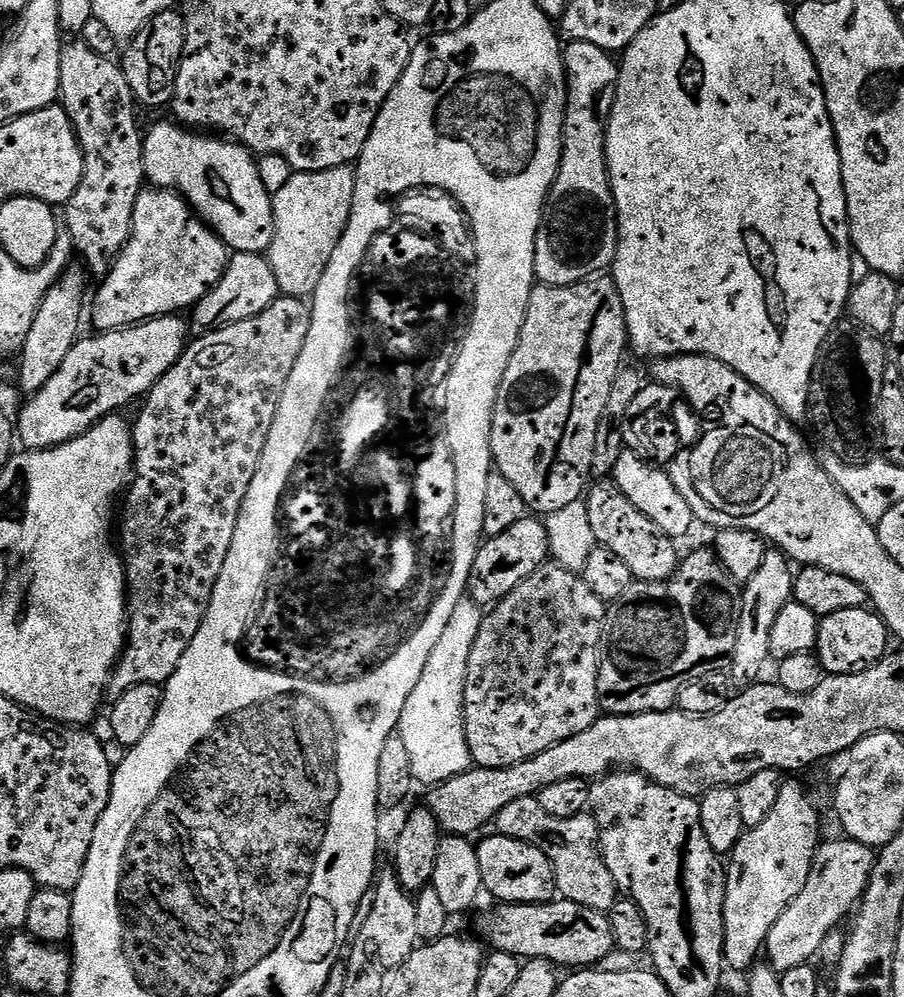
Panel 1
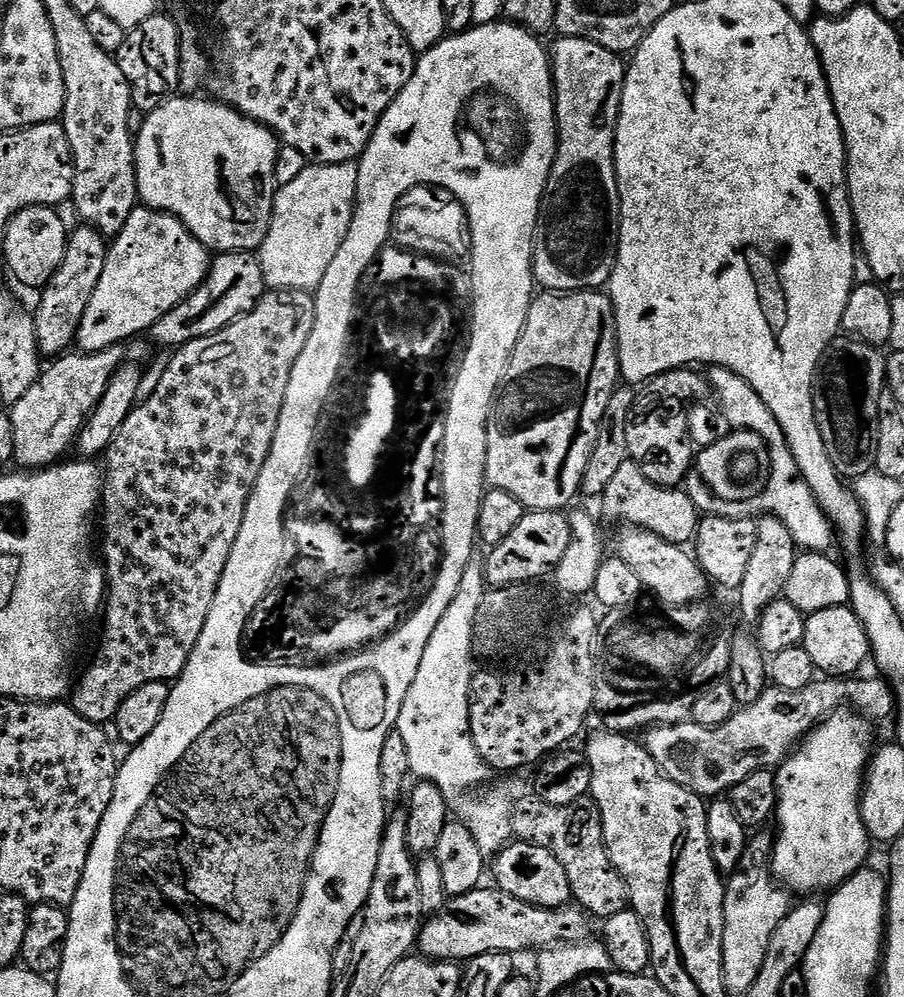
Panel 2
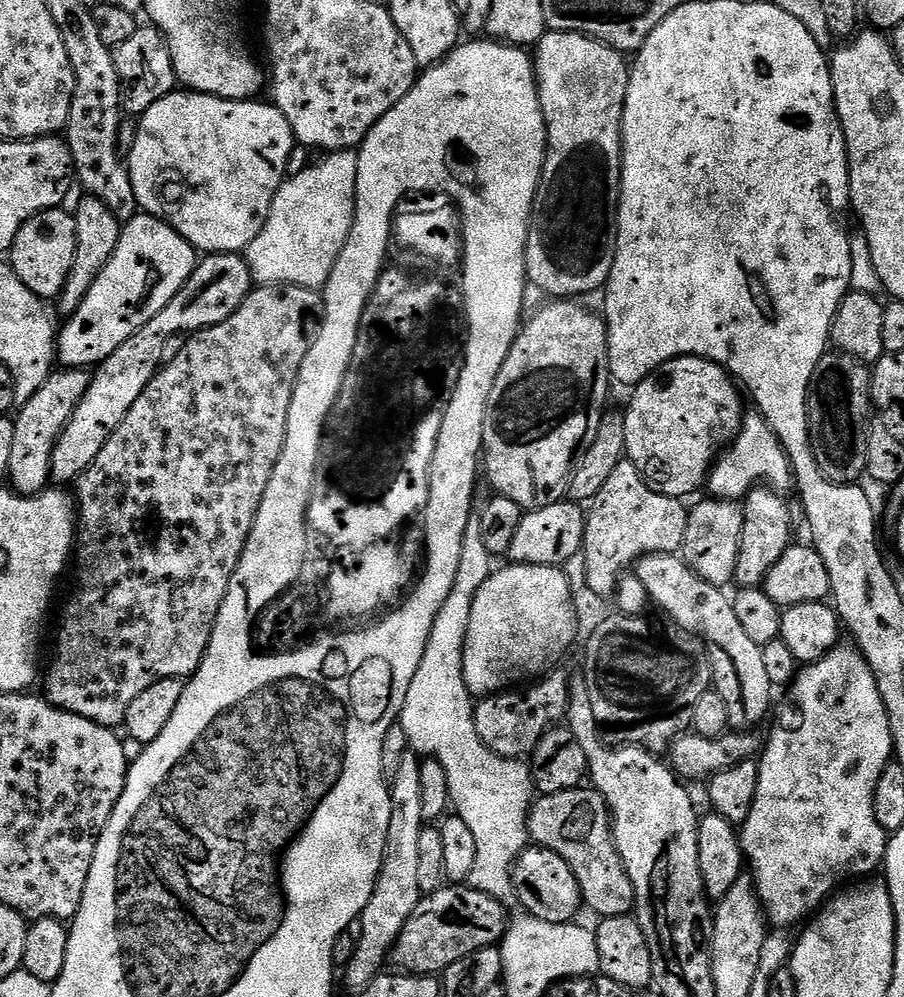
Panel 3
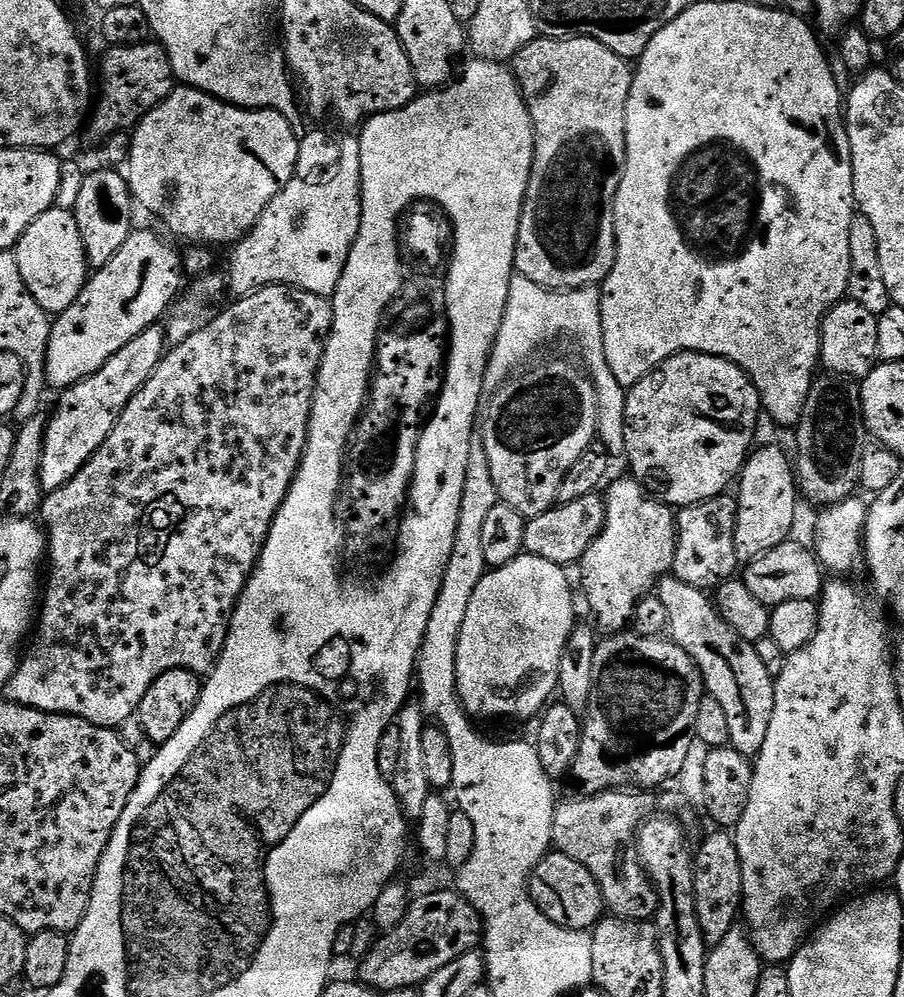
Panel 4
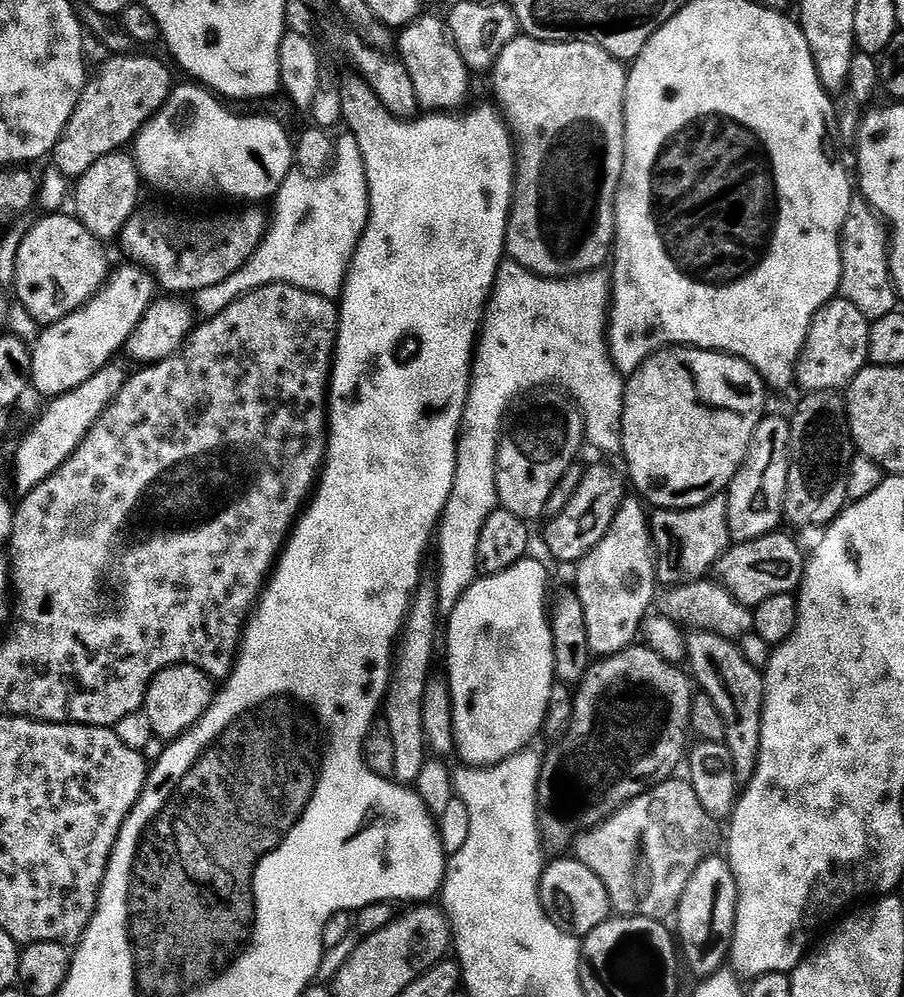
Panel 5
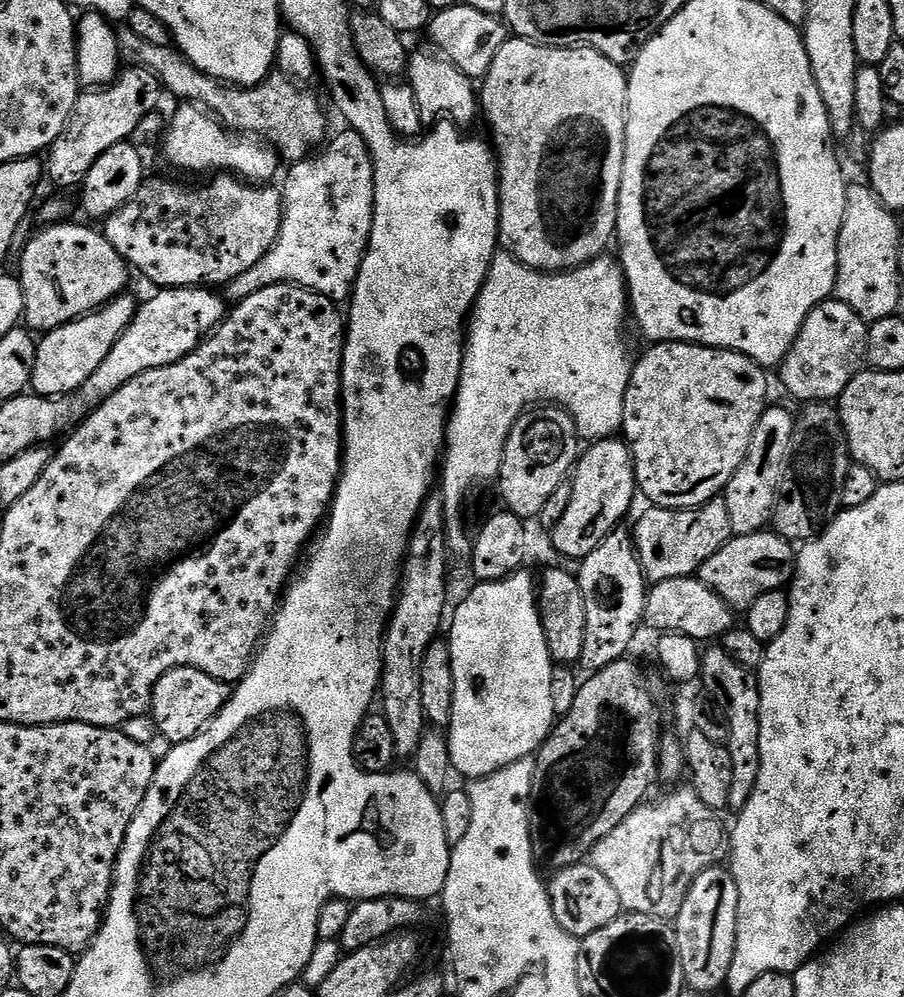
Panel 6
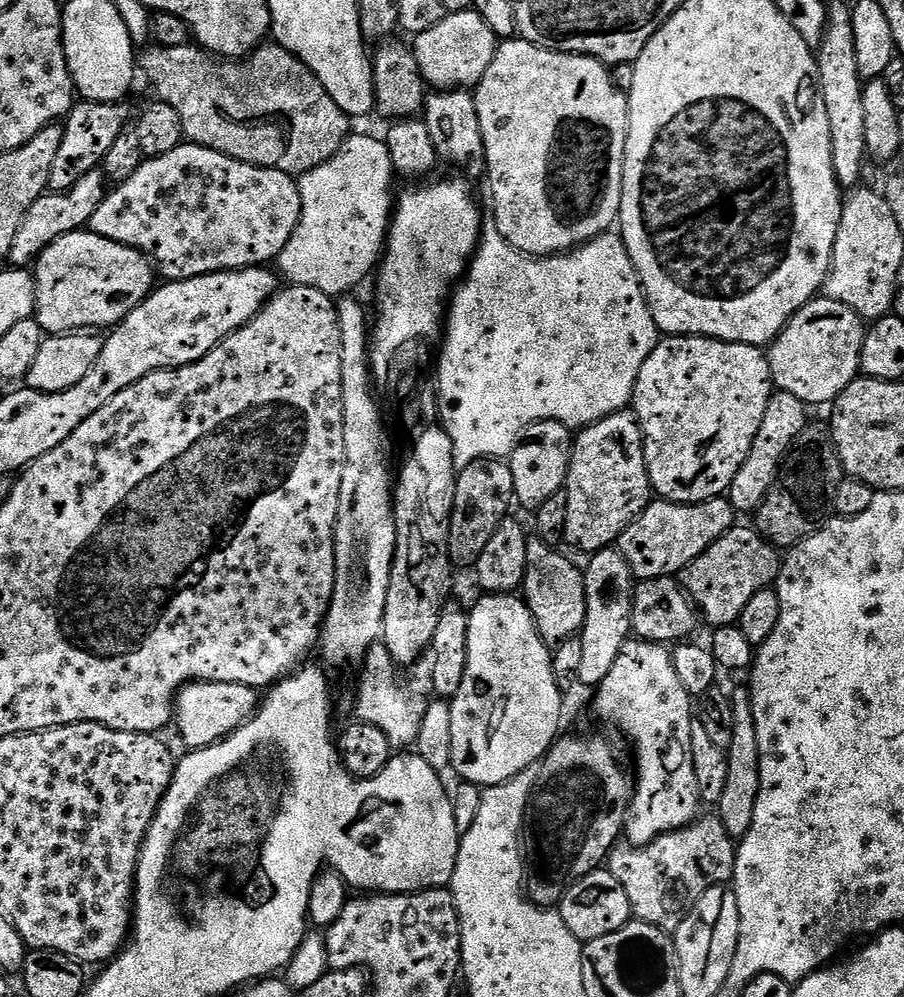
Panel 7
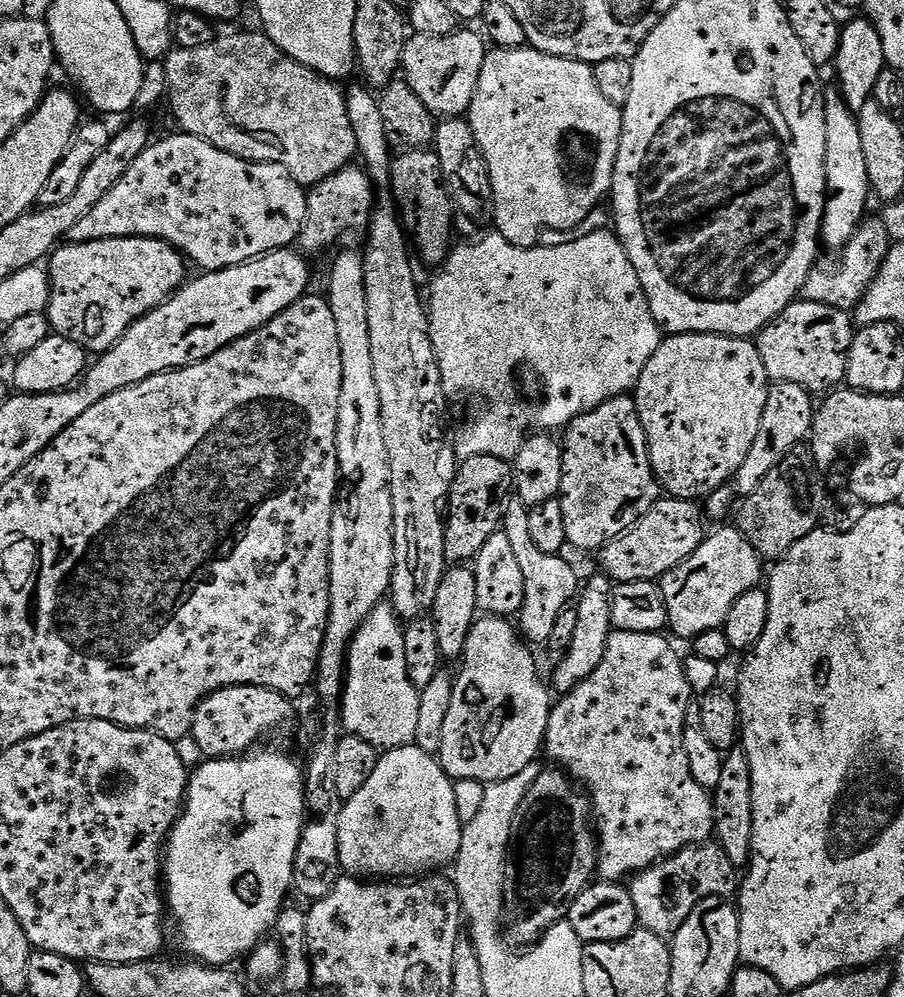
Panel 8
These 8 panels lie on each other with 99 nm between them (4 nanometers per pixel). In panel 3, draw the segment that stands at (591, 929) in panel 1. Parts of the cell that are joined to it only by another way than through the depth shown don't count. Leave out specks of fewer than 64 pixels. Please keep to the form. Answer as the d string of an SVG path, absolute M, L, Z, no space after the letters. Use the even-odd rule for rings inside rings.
M445 886L436 892L429 892L419 902L410 914L406 926L402 928L402 934L398 936L398 942L392 948L391 963L397 964L399 971L414 976L436 976L442 974L458 958L466 958L483 948L491 948L499 945L504 939L504 933L508 931L510 916L504 913L505 901L496 899L495 896L487 896L471 886Z

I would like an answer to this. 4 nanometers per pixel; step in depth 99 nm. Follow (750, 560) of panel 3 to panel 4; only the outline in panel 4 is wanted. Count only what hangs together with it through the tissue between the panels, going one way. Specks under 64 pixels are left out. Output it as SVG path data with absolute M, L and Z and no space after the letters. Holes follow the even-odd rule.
M768 444L765 448L757 447L749 455L748 461L738 477L740 489L734 492L736 501L736 525L734 526L734 554L737 561L757 560L762 554L774 550L774 546L782 546L793 535L792 527L796 524L796 500L798 501L798 485L793 461L776 444Z

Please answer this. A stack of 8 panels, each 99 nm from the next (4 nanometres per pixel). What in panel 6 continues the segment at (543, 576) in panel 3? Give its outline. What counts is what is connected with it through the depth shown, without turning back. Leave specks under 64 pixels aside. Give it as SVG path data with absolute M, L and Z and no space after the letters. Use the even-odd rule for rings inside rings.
M521 570L505 580L489 580L475 586L477 588L457 606L456 613L453 616L451 613L452 629L446 635L454 666L454 710L446 739L453 769L468 776L469 781L489 776L539 753L558 720L550 694L554 665L542 630L534 576L532 580L528 570Z

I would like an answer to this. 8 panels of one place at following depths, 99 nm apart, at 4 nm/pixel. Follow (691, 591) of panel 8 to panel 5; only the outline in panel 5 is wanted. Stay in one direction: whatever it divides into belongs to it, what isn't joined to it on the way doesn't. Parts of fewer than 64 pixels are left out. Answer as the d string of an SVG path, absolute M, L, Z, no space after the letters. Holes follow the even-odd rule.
M777 530L754 542L732 544L717 560L715 575L738 603L755 610L759 604L766 602L766 598L787 592L795 593L799 589L804 581L806 556L800 553L799 546L790 537L782 533Z

